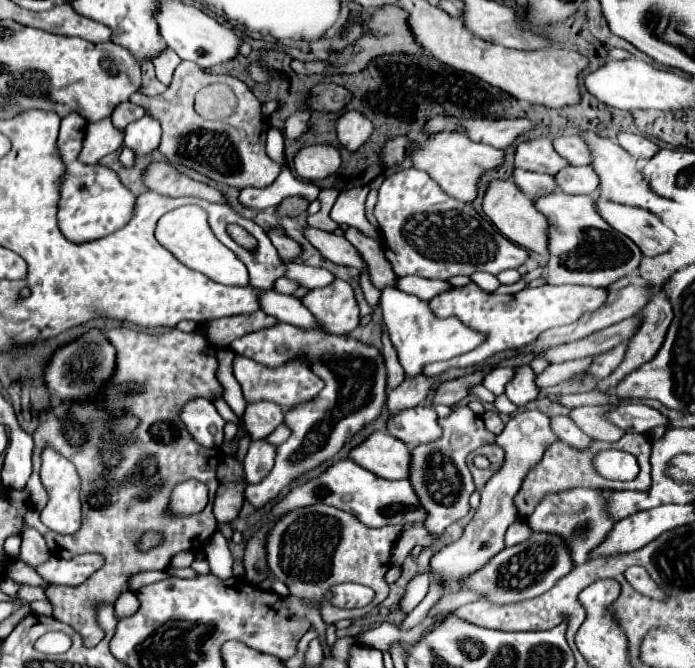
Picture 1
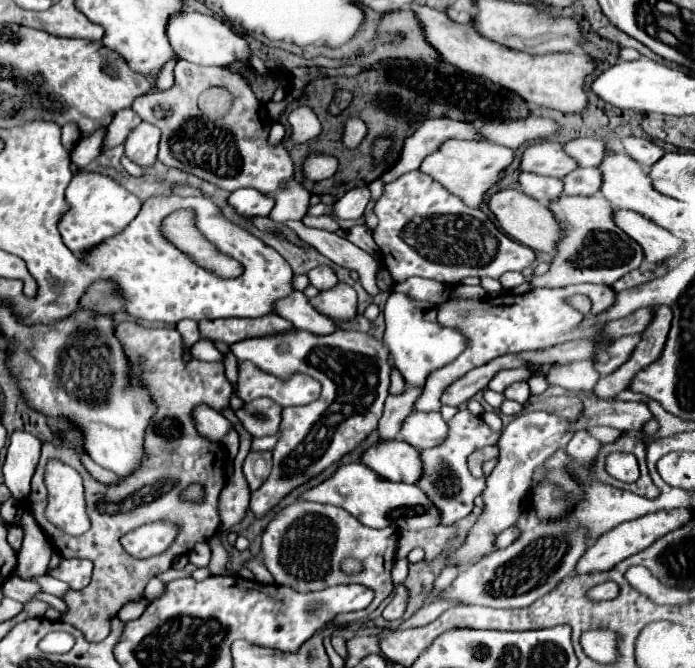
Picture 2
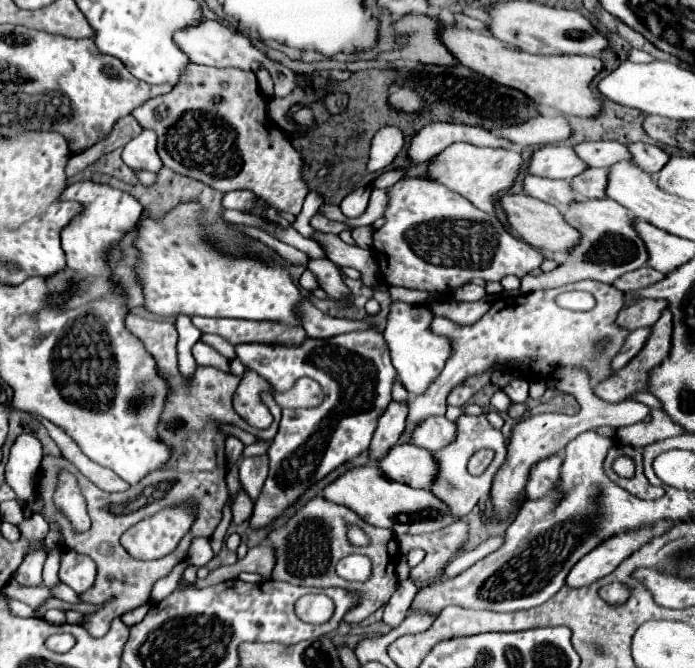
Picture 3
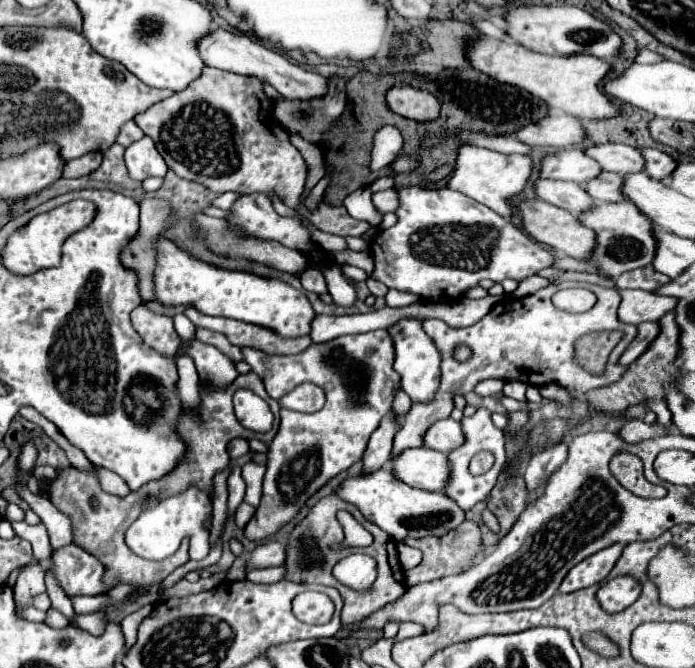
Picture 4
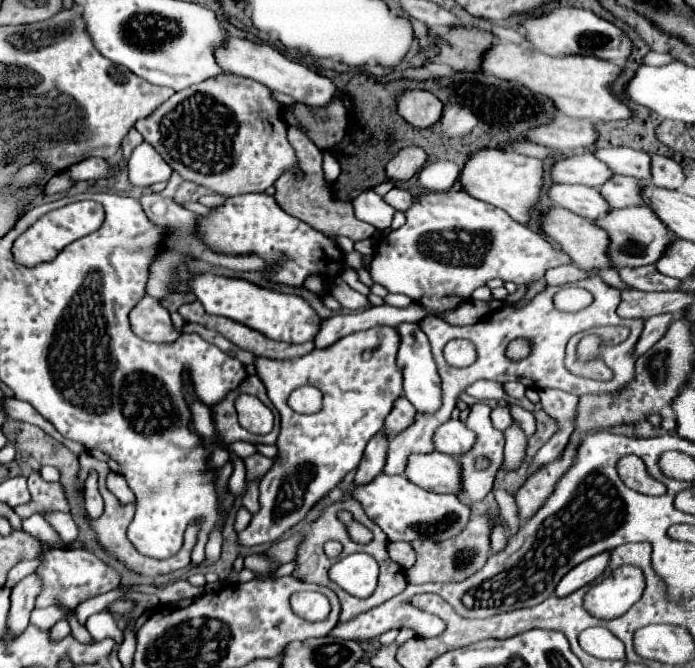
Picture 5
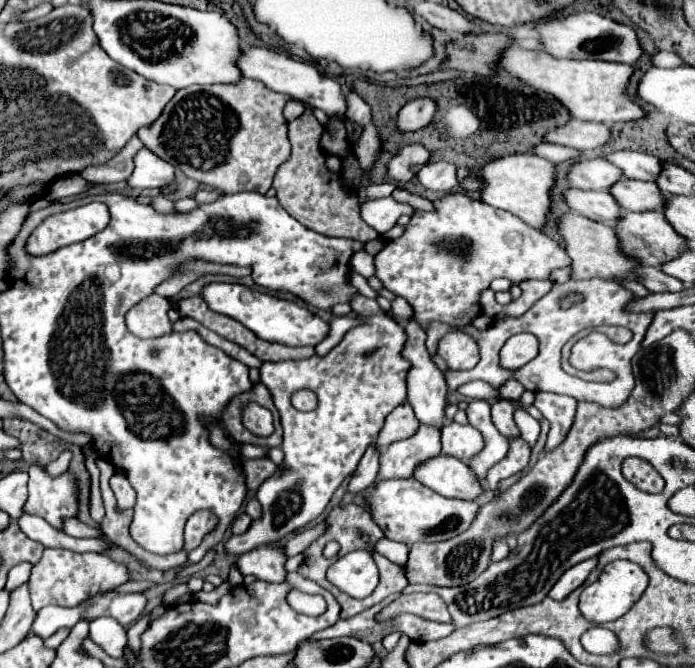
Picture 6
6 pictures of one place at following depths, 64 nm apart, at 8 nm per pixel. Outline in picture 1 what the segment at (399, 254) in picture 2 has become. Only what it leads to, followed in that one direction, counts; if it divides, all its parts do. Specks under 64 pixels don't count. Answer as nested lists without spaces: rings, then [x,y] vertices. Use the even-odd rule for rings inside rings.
[[[416,168],[400,170],[382,182],[378,202],[374,206],[374,218],[384,236],[384,248],[388,252],[388,260],[392,260],[392,268],[396,276],[416,274],[416,276],[432,278],[432,280],[434,278],[448,280],[450,276],[456,276],[456,274],[470,276],[476,270],[484,270],[496,276],[502,270],[518,268],[528,258],[528,252],[524,248],[504,238],[492,222],[488,222],[484,216],[480,216],[472,208],[470,202],[460,202],[456,198],[450,198],[448,194],[440,190],[440,186],[426,172]]]

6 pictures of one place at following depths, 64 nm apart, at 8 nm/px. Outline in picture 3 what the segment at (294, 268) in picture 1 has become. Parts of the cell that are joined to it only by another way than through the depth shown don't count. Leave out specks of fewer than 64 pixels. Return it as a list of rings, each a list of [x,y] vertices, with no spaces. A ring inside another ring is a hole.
[[[312,258],[308,262],[308,270],[316,276],[318,280],[318,286],[334,300],[342,298],[342,296],[348,296],[350,290],[344,286],[342,282],[342,276],[336,268],[336,264],[332,264],[328,258]]]

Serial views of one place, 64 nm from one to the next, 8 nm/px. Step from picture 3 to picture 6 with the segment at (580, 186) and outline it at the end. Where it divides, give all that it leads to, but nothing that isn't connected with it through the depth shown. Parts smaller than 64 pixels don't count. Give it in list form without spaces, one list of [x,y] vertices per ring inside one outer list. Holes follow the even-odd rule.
[[[622,178],[610,186],[610,194],[620,204],[622,212],[656,210],[656,208],[662,208],[662,204],[664,204],[664,196],[656,188],[654,182],[640,182],[640,180]]]

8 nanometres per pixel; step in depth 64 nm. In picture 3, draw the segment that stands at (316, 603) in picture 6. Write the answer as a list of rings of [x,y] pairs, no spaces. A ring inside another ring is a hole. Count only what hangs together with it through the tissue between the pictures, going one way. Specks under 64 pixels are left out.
[[[310,594],[300,598],[300,602],[296,602],[296,614],[304,620],[304,622],[312,622],[312,624],[322,624],[332,616],[332,600],[324,594]]]

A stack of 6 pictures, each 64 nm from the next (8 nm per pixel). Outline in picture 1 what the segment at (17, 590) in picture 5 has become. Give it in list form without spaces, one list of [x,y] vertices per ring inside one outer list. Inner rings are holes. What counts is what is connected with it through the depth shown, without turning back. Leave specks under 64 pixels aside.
[[[24,532],[20,558],[24,562],[28,562],[32,568],[50,558],[50,550],[48,550],[48,546],[44,542],[44,536],[40,532]]]

